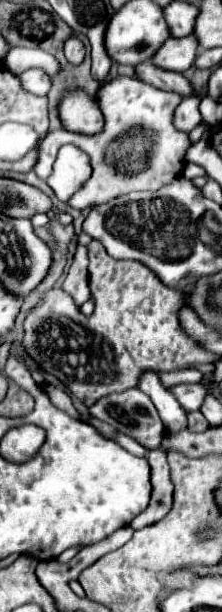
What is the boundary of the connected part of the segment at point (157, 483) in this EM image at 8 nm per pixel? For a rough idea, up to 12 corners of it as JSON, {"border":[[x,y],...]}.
{"border":[[164,449],[150,451],[152,497],[130,523],[160,521],[172,509],[174,485]]}

